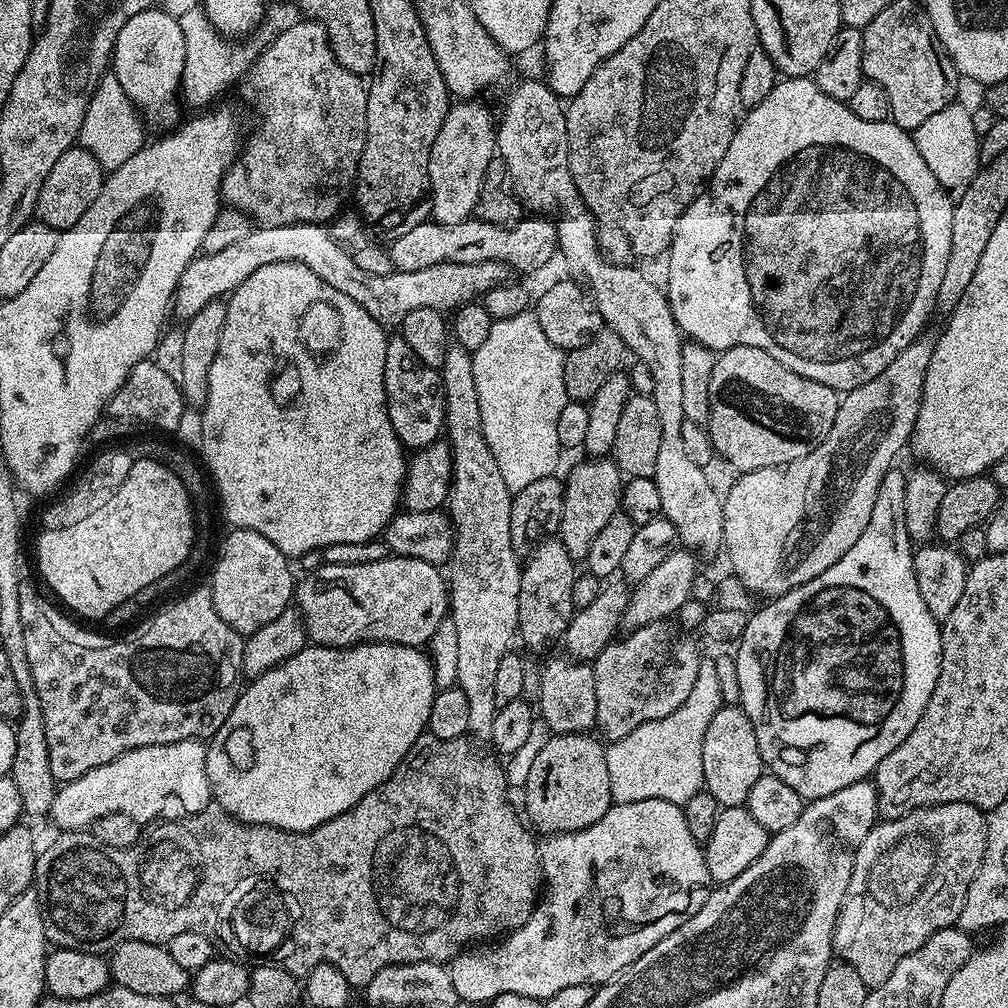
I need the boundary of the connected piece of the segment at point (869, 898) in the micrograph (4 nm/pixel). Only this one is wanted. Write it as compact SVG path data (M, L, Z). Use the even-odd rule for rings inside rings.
M966 802L916 808L897 820L881 819L873 824L870 834L862 838L862 846L858 846L856 851L850 886L846 886L846 898L836 919L832 935L835 955L852 966L869 989L886 982L894 966L898 966L906 954L914 954L930 934L959 925L962 906L966 902L970 882L974 882L974 874L980 869L987 841L985 813Z

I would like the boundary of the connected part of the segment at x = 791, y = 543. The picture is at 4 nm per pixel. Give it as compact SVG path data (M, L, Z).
M921 334L912 340L910 346L906 346L902 354L898 354L882 374L878 374L878 378L870 378L870 382L854 391L843 393L830 434L817 448L810 450L806 458L735 477L737 480L728 496L726 492L723 497L722 548L725 553L728 551L731 575L740 579L751 593L757 597L764 596L760 598L786 594L810 582L810 578L818 578L822 570L830 570L830 566L834 566L834 562L838 562L838 558L842 558L842 554L862 538L862 530L866 530L866 522L870 522L870 513L874 510L874 498L878 498L878 486L882 486L882 478L888 469L897 463L898 457L892 448L903 453L912 438L922 402L926 366L930 366L936 345L936 336L928 335Z

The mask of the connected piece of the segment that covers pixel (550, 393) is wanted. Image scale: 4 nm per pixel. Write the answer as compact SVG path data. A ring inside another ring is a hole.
M531 311L518 314L514 318L493 320L486 342L482 342L482 346L478 346L478 350L472 353L474 387L478 389L478 410L482 418L484 437L490 446L490 454L494 454L494 462L498 462L498 471L502 474L502 479L514 494L526 490L526 486L532 485L540 478L553 475L557 471L555 469L556 463L559 462L560 455L562 455L562 449L558 442L558 414L562 414L562 410L570 403L566 394L566 382L564 381L564 357L565 353L556 348L554 342L550 342L550 338L546 338L546 334L542 334L542 326L538 326L535 315Z

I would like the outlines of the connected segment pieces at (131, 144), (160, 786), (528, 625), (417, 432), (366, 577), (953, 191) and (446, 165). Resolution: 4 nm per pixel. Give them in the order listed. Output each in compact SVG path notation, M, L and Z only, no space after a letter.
M105 74L92 89L92 97L82 118L78 144L99 162L101 168L111 170L122 166L122 162L129 158L134 158L134 154L138 154L138 150L144 147L144 128L146 124L141 113L122 90L116 75Z
M183 740L182 742L170 742L169 744L155 744L145 748L135 748L122 753L114 762L106 762L106 766L98 766L82 778L61 783L56 790L53 799L50 820L60 827L60 830L84 830L91 826L98 818L106 814L130 814L130 818L147 822L155 821L163 817L167 808L176 808L181 804L185 813L201 812L213 803L212 787L206 774L207 747L198 740Z
M545 538L532 549L523 565L518 590L518 640L532 652L540 652L559 641L572 621L572 587L577 565L559 538Z
M399 334L389 335L388 338L384 389L386 390L390 422L394 426L394 434L399 438L405 449L419 450L425 448L427 444L433 444L436 440L441 439L442 433L445 431L444 381L440 379L439 371L426 366L426 362L422 362L422 358L418 358L418 354L414 354L414 350L410 350L406 338Z
M385 555L385 560L369 564L324 564L309 576L299 577L294 588L294 604L313 645L326 648L352 648L355 644L383 642L420 648L431 641L450 612L450 588L439 567L409 556Z
M953 102L942 106L942 110L936 111L931 118L926 118L922 126L918 126L911 133L912 140L918 146L918 154L926 161L926 166L930 166L930 171L934 173L934 178L948 191L948 195L953 198L959 198L967 187L974 182L974 178L980 172L982 167L980 162L980 137L981 133L976 132L976 120L972 117L972 112L961 102Z
M468 98L453 103L442 122L442 130L438 130L438 138L434 138L428 173L432 187L431 219L437 224L461 224L475 213L486 166L497 155L494 112L492 116L491 110L478 101Z

